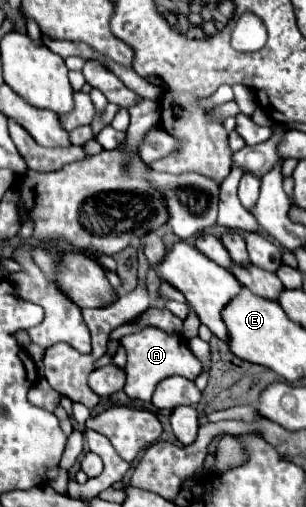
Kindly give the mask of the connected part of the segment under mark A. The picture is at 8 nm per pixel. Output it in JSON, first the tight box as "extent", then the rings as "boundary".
{"extent":[119,327,201,401],"boundary":[[[143,327],[131,335],[125,335],[119,343],[127,353],[125,393],[131,399],[151,401],[151,395],[153,395],[157,383],[163,381],[165,377],[181,375],[189,381],[195,381],[197,375],[201,373],[201,361],[191,353],[187,339],[183,335],[169,335],[157,327]]]}

